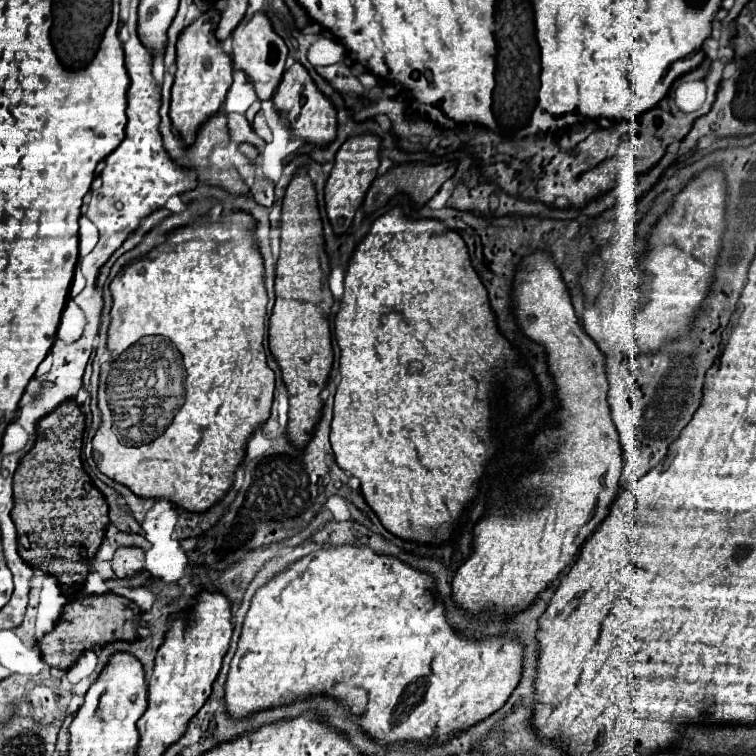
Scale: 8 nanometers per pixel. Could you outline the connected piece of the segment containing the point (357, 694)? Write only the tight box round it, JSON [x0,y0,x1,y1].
[226,544,524,744]

